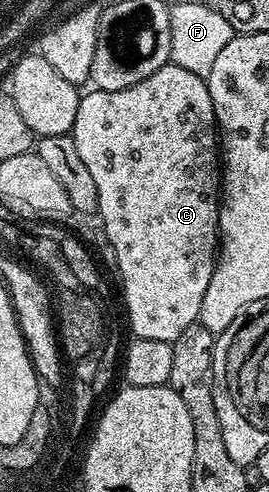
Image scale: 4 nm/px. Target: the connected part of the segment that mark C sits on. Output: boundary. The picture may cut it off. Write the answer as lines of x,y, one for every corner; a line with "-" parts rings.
167,64
152,76
140,80
140,84
132,84
132,88
119,90
100,90
90,88
78,100
76,120
72,137
76,149
80,152
80,160
84,160
98,193
97,217
102,217
102,230
106,233
106,242
114,253
114,262
118,265
118,274
122,277
122,294
126,297
126,314
130,317
130,334
144,340
164,340
174,343
184,332
184,328
198,322
200,304
204,304
204,292
208,292
208,280
212,280
212,272
216,265
216,255
220,245
218,237
218,208
220,205
220,138
216,133
212,96
206,87
205,77
196,75
186,68

